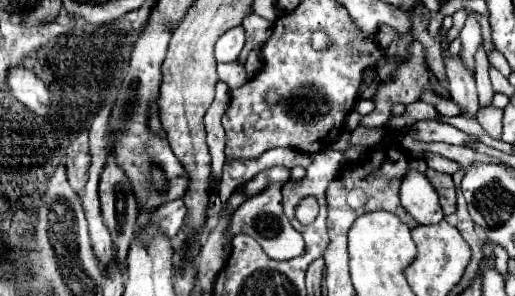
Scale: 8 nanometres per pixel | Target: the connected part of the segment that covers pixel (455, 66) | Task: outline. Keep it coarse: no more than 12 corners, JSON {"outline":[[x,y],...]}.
{"outline":[[440,30],[448,92],[476,118],[478,96],[474,74],[458,54],[450,54],[450,38]]}

